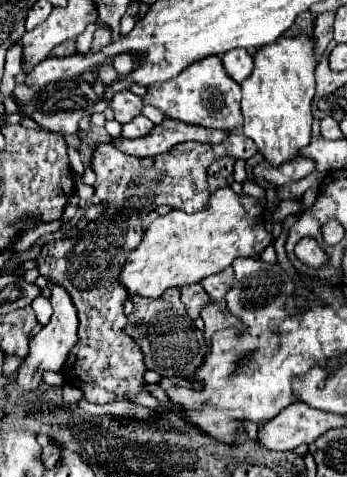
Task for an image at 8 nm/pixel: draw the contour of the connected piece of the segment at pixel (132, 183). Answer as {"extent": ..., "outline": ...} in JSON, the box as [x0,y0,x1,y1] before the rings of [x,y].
{"extent":[39,130,255,404],"outline":[[[241,130],[231,132],[221,144],[183,142],[171,148],[171,152],[153,158],[127,156],[111,144],[101,144],[95,150],[95,194],[101,198],[105,214],[99,220],[89,222],[73,240],[47,242],[39,256],[39,272],[49,282],[63,286],[71,294],[79,312],[79,342],[73,346],[69,360],[65,362],[63,378],[67,384],[81,388],[89,402],[107,404],[125,400],[125,394],[139,394],[145,384],[143,354],[135,340],[123,334],[123,324],[127,322],[123,314],[127,290],[119,284],[119,272],[127,256],[143,238],[141,224],[137,222],[161,204],[169,204],[171,208],[179,208],[183,212],[199,212],[209,200],[209,164],[223,156],[247,160],[255,154],[253,140],[247,140]]]}

